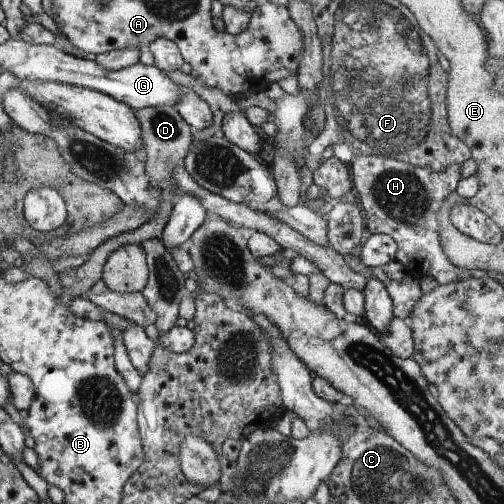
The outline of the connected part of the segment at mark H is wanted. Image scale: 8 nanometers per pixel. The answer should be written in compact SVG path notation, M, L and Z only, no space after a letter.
M362 151L361 156L357 156L350 163L351 176L354 186L360 194L362 207L366 212L367 235L375 233L383 233L389 235L395 241L396 255L394 260L401 263L407 274L418 280L422 276L432 276L439 285L455 283L461 279L465 279L471 275L466 269L460 269L453 264L439 245L439 223L437 222L437 214L441 208L441 202L455 191L457 182L463 177L459 171L460 165L452 164L445 171L431 172L427 167L416 167L395 160L393 157L369 155Z

